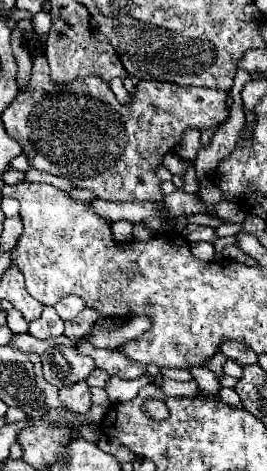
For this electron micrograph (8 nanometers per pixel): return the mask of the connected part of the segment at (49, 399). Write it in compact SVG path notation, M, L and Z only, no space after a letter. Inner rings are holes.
M32 352L26 354L29 356L30 360L34 364L35 379L37 383L36 385L38 385L38 387L40 387L40 389L43 391L46 404L51 408L66 409L66 411L72 412L74 415L76 415L76 412L68 409L59 400L58 388L54 385L49 384L44 379L40 356Z

